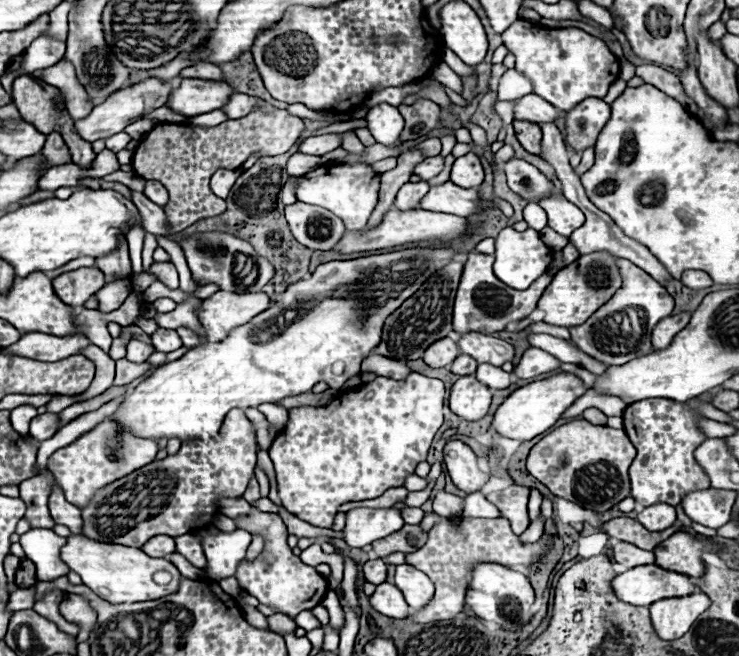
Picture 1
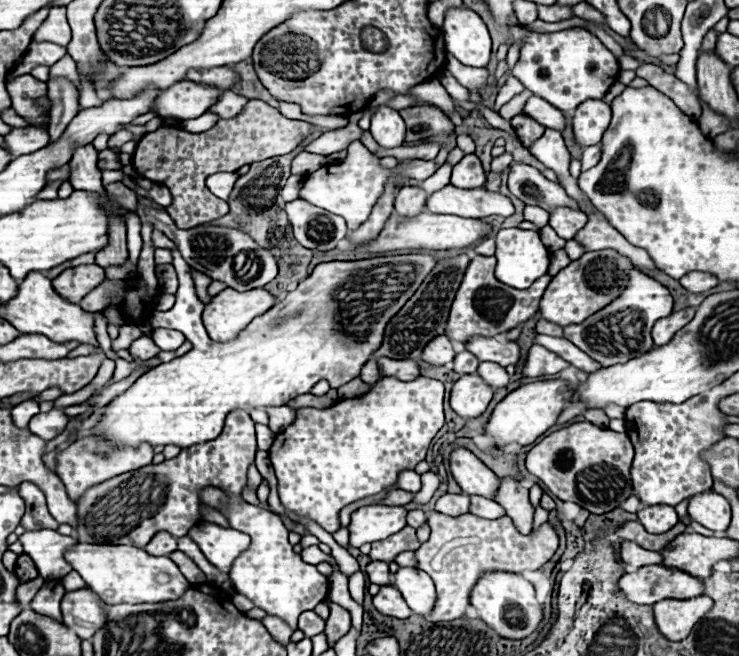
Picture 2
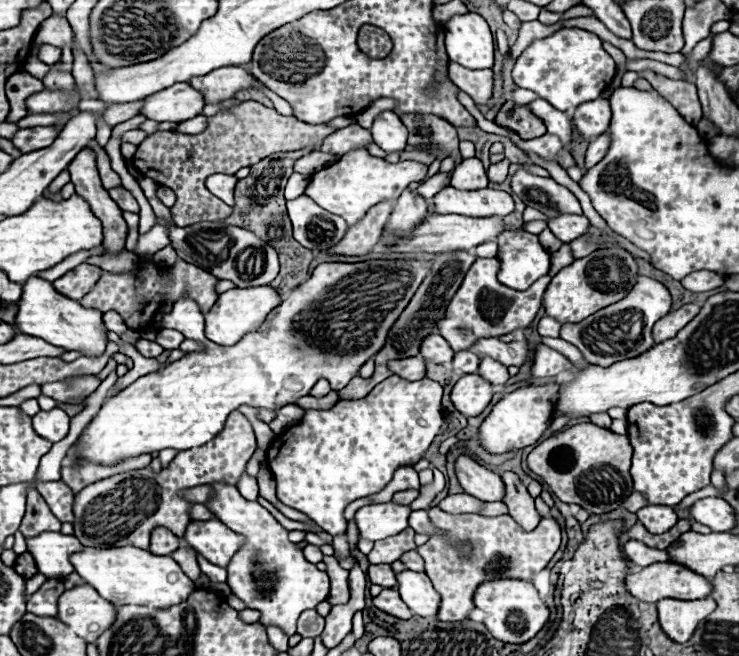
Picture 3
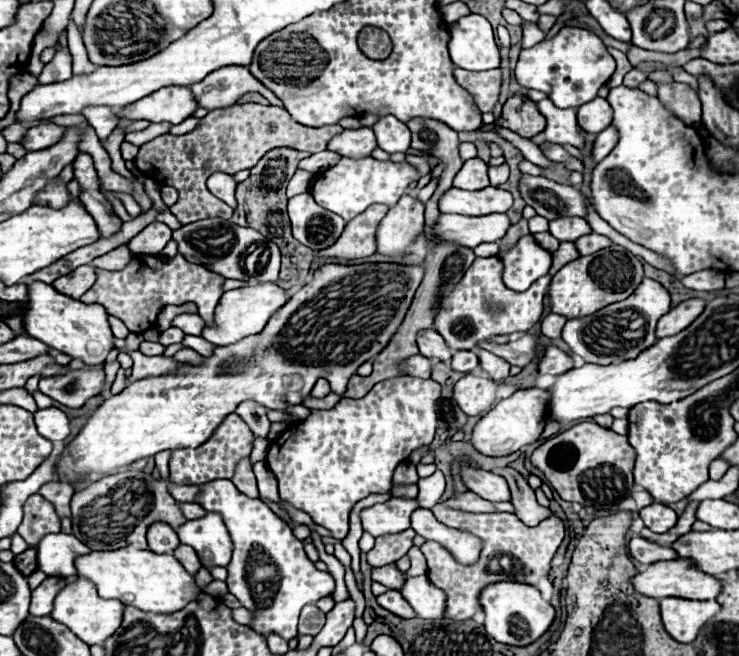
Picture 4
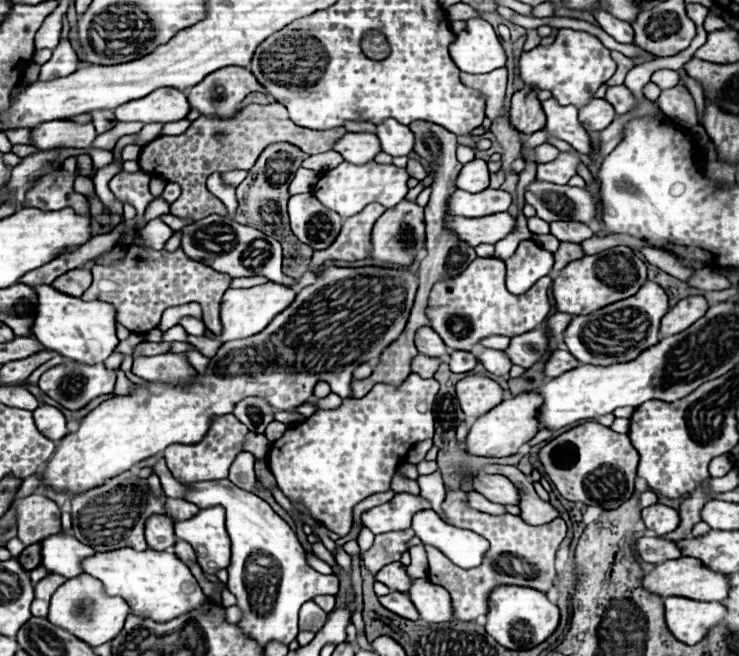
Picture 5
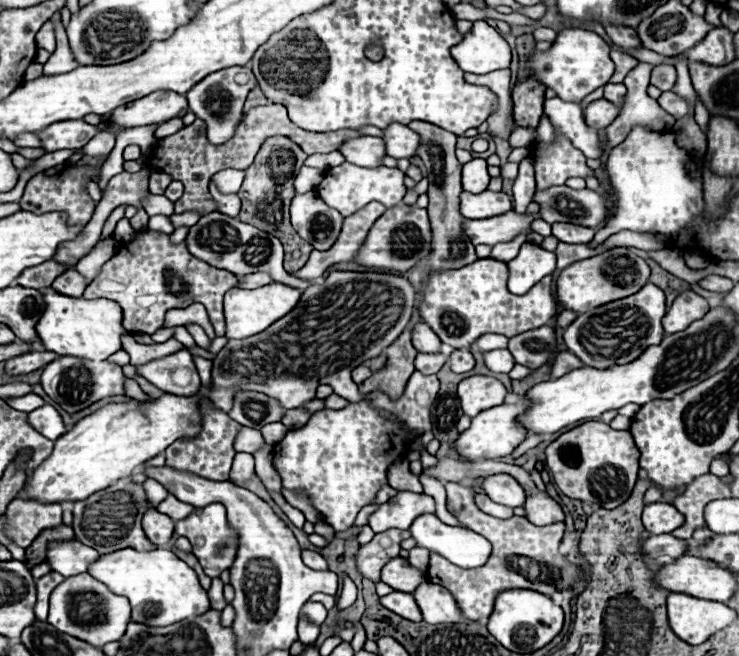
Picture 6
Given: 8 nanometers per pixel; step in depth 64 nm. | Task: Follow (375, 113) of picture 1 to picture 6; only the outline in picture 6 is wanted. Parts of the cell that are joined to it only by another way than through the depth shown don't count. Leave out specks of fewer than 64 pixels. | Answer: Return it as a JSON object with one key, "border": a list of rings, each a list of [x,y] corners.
{"border":[[[392,122],[386,130],[384,130],[384,144],[386,144],[386,154],[392,158],[410,158],[416,154],[418,148],[418,140],[420,136],[416,132],[412,132],[408,126],[404,124],[396,124]]]}

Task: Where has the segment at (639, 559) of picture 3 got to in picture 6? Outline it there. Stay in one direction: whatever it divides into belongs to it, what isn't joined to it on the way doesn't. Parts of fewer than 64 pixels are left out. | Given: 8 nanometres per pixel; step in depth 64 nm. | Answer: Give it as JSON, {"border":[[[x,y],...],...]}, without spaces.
{"border":[[[660,534],[660,536],[650,536],[642,542],[642,552],[648,558],[660,558],[660,556],[670,556],[670,558],[680,558],[690,540],[680,540],[672,538],[672,534]]]}

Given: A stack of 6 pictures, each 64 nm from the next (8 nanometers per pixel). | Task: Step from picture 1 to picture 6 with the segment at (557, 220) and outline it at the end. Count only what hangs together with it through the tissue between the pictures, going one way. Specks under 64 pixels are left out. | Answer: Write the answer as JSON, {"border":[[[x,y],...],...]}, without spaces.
{"border":[[[556,222],[552,224],[552,234],[566,244],[588,244],[594,238],[594,230],[588,230],[586,226],[568,226],[568,222]]]}

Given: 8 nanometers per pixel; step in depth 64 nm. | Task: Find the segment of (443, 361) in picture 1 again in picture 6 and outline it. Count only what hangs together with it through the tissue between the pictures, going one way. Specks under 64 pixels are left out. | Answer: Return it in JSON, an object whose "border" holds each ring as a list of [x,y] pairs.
{"border":[[[418,324],[414,330],[412,330],[412,344],[418,352],[424,352],[424,354],[438,354],[440,352],[440,338],[432,332],[432,328],[428,324]]]}

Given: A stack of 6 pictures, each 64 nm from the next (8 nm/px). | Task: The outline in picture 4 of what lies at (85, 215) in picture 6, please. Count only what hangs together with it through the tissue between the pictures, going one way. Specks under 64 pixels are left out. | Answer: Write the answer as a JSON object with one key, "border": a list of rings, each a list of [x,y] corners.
{"border":[[[54,180],[50,182],[50,186],[46,186],[44,190],[40,190],[40,194],[36,194],[34,204],[48,204],[52,208],[62,208],[66,206],[70,200],[78,200],[74,196],[68,194],[66,184],[56,184]]]}

